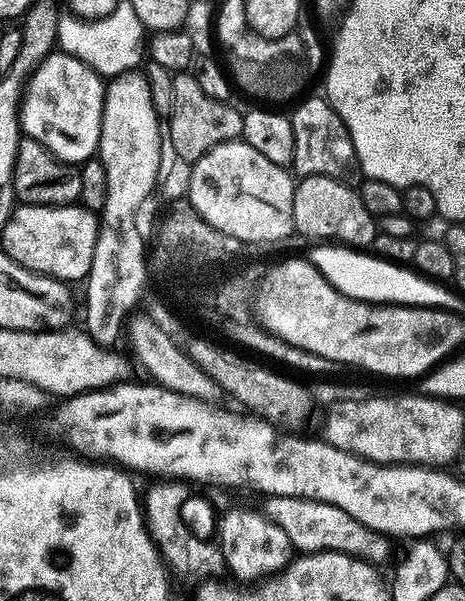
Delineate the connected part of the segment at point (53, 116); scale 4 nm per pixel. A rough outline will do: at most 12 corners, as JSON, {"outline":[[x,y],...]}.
{"outline":[[54,50],[21,98],[21,131],[66,164],[94,159],[106,85]]}

